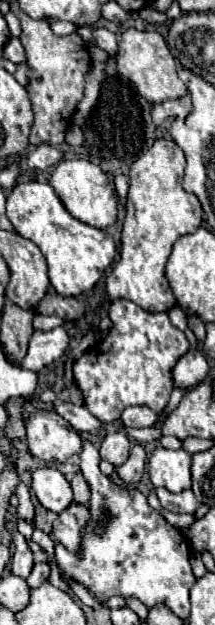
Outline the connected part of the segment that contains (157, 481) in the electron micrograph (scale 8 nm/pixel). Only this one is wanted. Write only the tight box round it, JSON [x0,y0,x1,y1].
[149,446,191,492]

